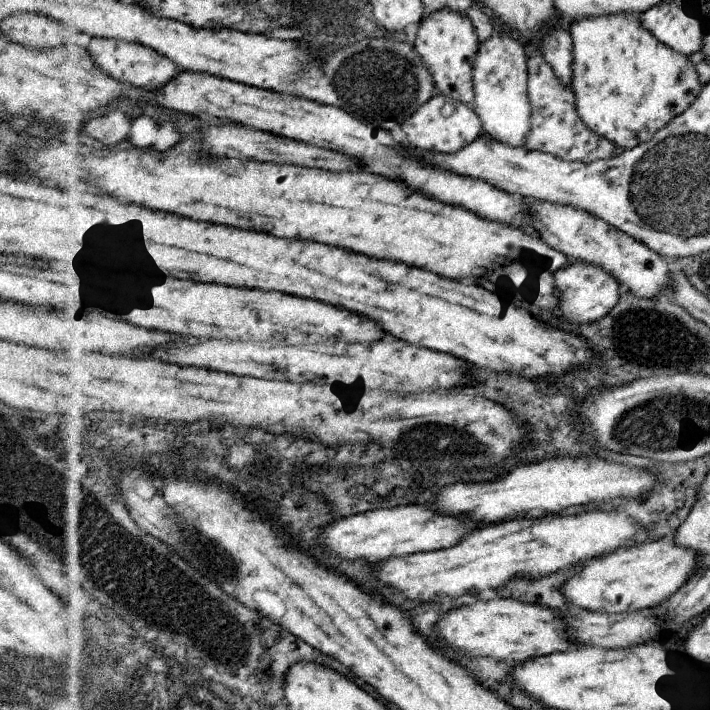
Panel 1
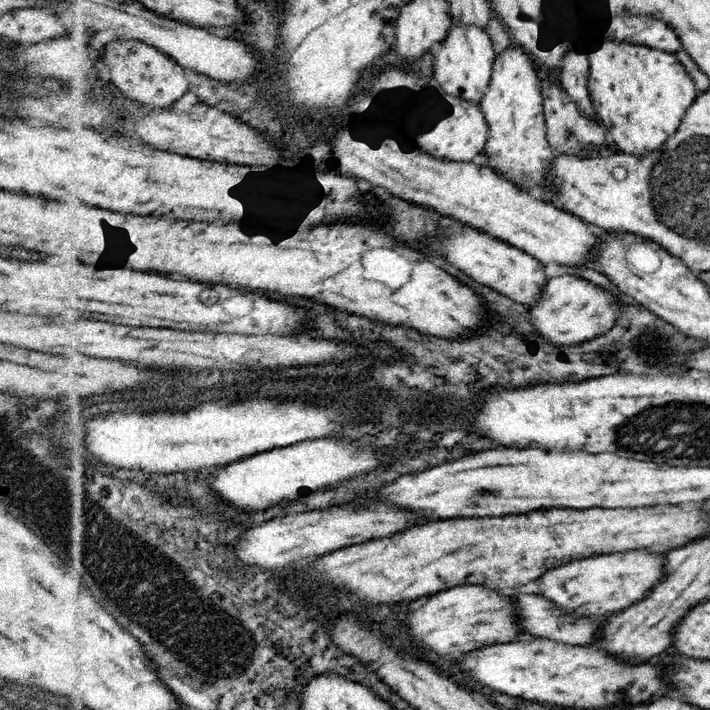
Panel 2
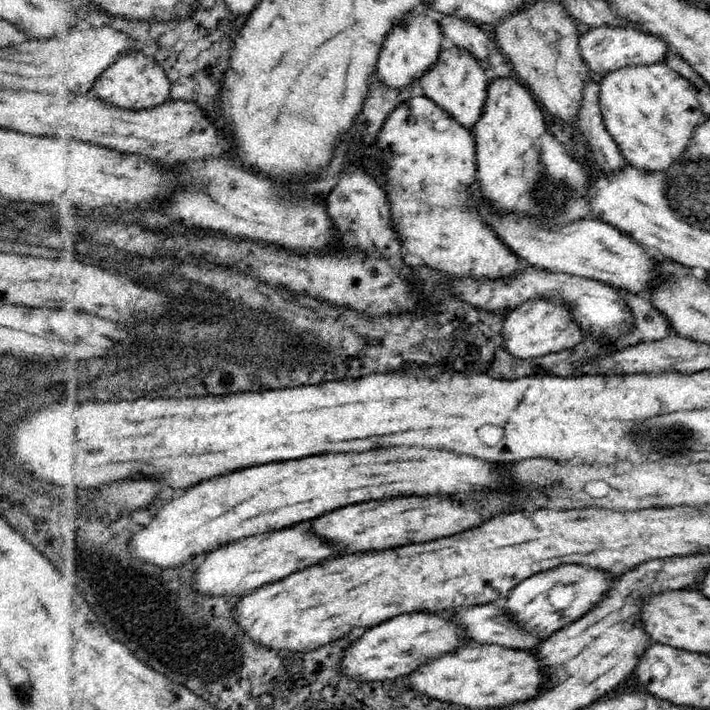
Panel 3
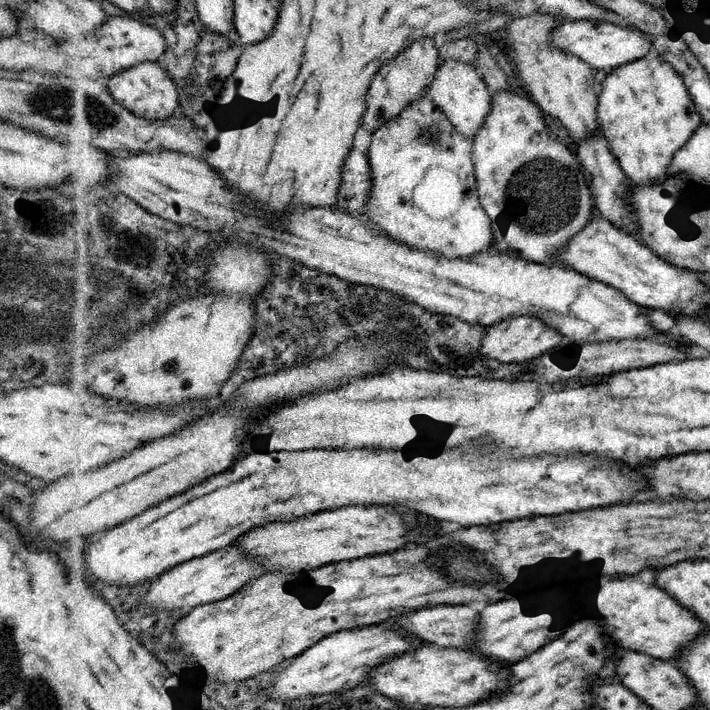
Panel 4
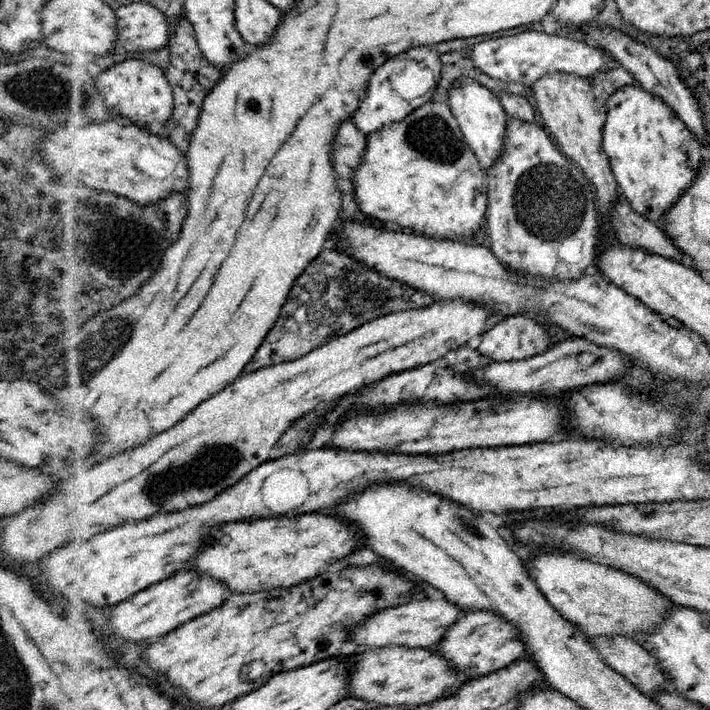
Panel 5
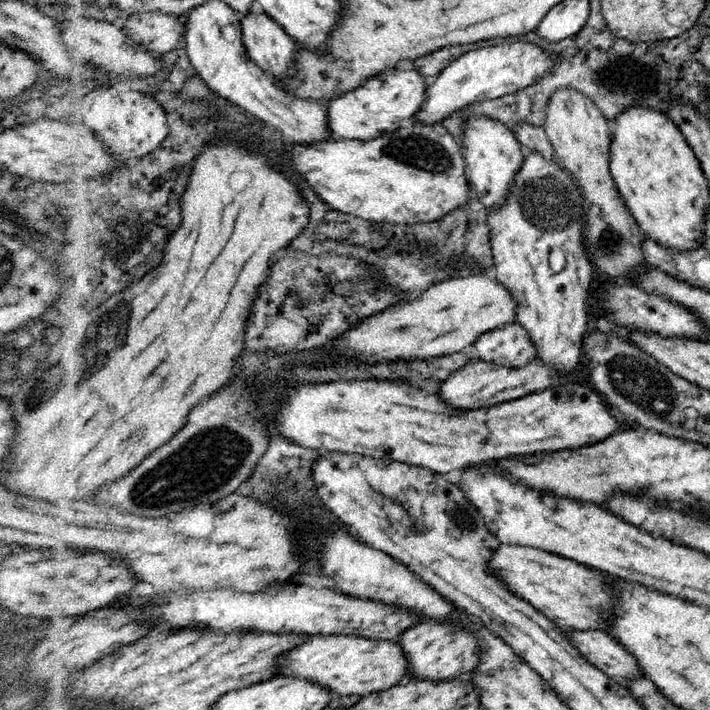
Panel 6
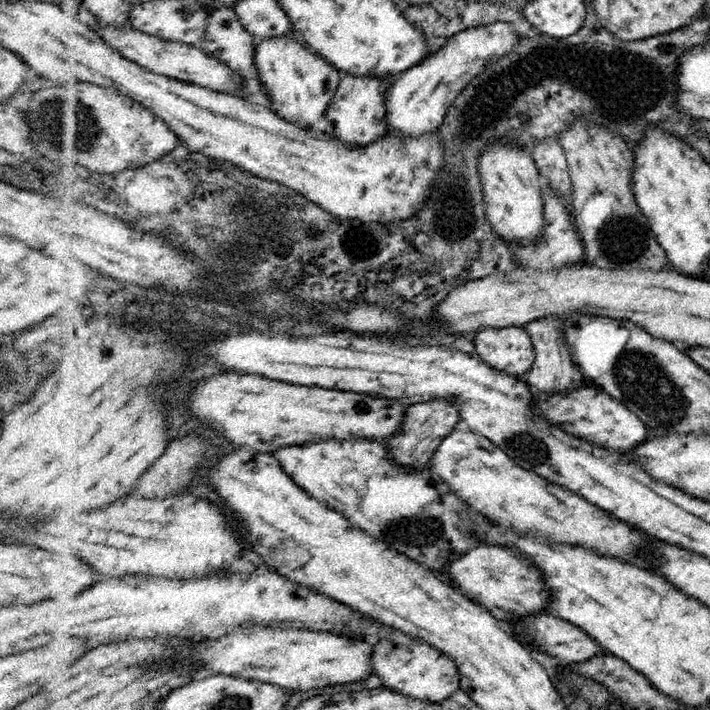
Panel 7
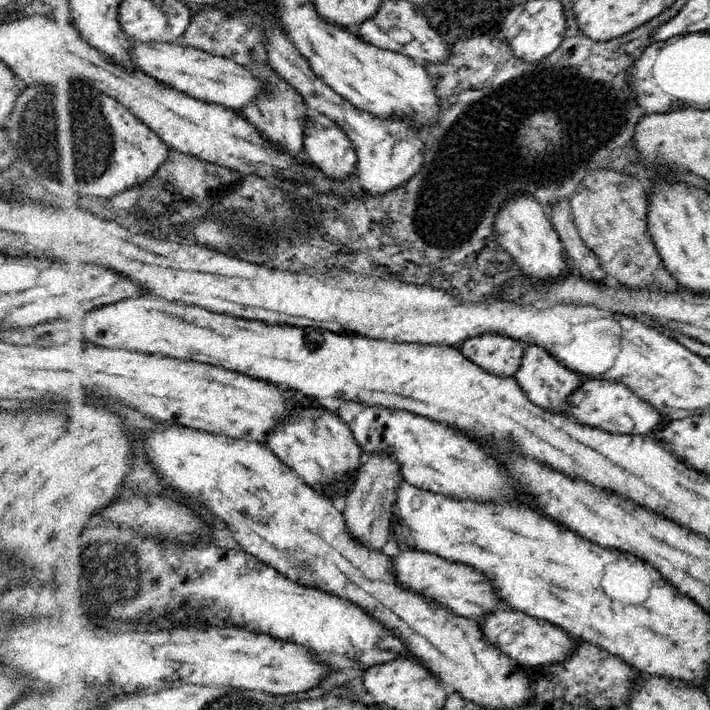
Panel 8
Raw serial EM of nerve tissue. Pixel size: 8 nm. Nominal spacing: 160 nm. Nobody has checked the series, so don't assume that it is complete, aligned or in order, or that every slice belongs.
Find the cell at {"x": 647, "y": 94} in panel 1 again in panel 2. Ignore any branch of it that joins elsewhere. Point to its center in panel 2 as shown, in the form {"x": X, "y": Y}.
{"x": 638, "y": 94}

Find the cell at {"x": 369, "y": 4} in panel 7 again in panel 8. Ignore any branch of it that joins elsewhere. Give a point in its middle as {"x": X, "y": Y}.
{"x": 379, "y": 82}

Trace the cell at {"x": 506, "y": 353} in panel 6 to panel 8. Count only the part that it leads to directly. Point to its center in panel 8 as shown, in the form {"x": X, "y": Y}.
{"x": 498, "y": 355}

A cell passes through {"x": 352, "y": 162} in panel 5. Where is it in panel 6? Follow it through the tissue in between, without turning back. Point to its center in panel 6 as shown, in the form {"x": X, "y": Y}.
{"x": 215, "y": 38}

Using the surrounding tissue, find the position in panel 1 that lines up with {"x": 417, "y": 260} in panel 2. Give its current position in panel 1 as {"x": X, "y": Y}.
{"x": 422, "y": 264}

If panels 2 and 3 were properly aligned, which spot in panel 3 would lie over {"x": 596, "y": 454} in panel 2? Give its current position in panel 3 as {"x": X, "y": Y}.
{"x": 584, "y": 460}

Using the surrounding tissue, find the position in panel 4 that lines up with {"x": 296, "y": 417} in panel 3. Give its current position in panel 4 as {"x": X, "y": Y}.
{"x": 301, "y": 415}

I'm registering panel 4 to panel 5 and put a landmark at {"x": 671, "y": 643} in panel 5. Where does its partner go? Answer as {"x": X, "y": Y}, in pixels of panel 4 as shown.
{"x": 665, "y": 649}

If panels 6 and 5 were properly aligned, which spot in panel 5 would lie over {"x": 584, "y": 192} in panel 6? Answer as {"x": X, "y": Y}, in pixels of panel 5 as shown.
{"x": 584, "y": 191}

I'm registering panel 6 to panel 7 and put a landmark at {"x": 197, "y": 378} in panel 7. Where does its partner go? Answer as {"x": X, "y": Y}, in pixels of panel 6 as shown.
{"x": 197, "y": 372}

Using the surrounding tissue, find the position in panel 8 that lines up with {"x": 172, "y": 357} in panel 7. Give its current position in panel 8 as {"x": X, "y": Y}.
{"x": 178, "y": 354}

